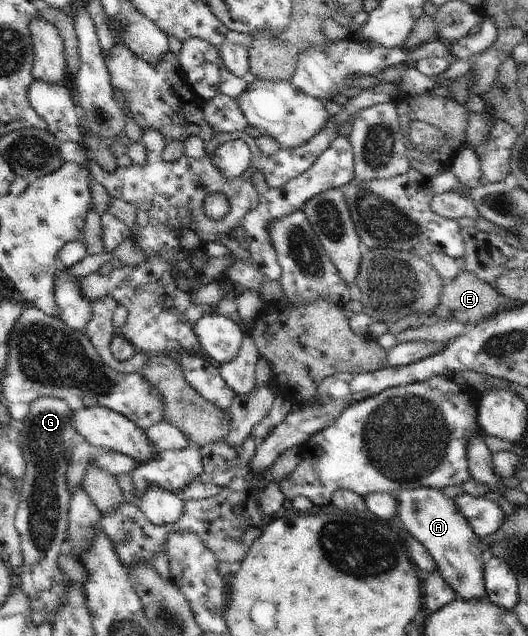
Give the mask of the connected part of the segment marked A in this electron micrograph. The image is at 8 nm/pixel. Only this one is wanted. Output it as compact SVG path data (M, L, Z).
M426 487L398 491L396 498L398 519L427 548L437 571L456 593L456 598L467 601L486 599L483 568L488 553L484 539L471 529L469 522L459 513L454 499L443 495L441 490Z

